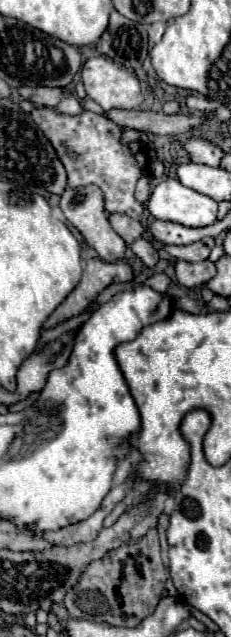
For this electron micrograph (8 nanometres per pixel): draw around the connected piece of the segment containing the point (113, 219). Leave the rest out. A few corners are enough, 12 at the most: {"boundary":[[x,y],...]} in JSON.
{"boundary":[[112,214],[110,226],[126,244],[138,240],[142,224],[124,214]]}

